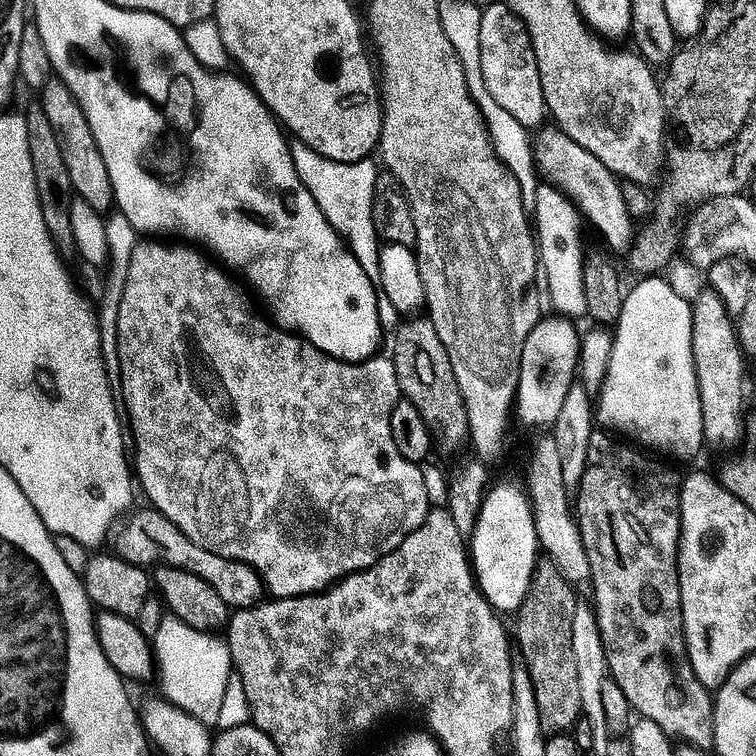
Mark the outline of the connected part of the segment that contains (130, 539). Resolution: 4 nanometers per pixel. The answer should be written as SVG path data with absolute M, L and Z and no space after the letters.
M144 506L141 512L131 513L132 521L124 528L124 533L116 540L115 555L128 564L137 564L145 570L155 569L157 566L165 568L177 568L186 570L202 582L206 582L211 591L226 602L229 609L239 610L241 608L254 608L261 603L265 595L266 585L259 572L255 572L248 564L239 564L237 560L227 560L218 554L210 554L210 550L202 550L186 534L180 530L168 518L161 515L151 506Z

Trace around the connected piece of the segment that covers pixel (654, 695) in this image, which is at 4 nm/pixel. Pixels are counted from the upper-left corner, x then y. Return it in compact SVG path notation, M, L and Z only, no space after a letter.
M593 431L588 468L578 489L580 497L576 496L574 500L574 513L579 521L586 558L592 567L590 592L596 595L596 620L600 623L598 633L609 660L611 679L615 680L622 694L626 694L629 709L637 717L658 722L664 733L681 745L708 750L716 743L714 696L706 686L702 686L702 682L698 682L684 637L680 589L682 476L674 469L651 460L656 459L651 455L627 443L615 444L611 438L607 431Z

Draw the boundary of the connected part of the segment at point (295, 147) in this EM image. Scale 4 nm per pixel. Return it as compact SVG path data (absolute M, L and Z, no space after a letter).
M299 142L292 144L292 157L298 170L298 178L302 178L306 190L314 194L314 202L318 202L322 214L326 214L330 226L334 226L334 230L345 245L352 249L352 253L361 262L379 261L382 240L372 217L378 175L378 164L376 168L375 159L362 158L353 164L330 162L330 158L322 158L322 154L310 150L310 146Z

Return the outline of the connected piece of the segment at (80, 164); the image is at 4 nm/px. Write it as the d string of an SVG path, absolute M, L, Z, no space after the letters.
M52 78L39 93L38 103L42 110L46 110L46 118L50 118L50 126L58 138L58 147L62 149L66 170L70 173L73 193L90 206L94 206L98 213L108 214L108 211L113 211L116 191L110 182L110 170L106 170L106 158L102 158L102 150L98 150L94 130L90 130L90 122L86 122L86 114L78 98L70 94L70 90L61 80Z

